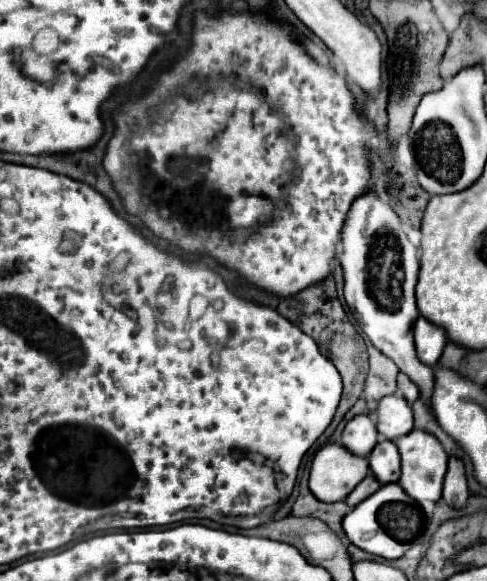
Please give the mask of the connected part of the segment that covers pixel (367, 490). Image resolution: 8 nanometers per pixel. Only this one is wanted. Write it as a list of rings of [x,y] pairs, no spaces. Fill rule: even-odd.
[[[368,474],[368,476],[366,476],[350,494],[348,494],[346,504],[348,504],[350,508],[354,508],[356,504],[360,504],[360,502],[366,500],[368,496],[372,496],[378,488],[380,488],[380,484],[376,484],[376,478],[374,478],[372,474]]]

